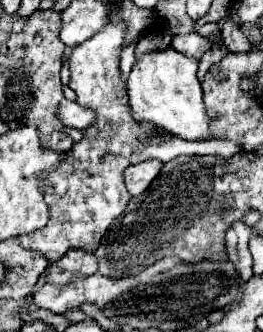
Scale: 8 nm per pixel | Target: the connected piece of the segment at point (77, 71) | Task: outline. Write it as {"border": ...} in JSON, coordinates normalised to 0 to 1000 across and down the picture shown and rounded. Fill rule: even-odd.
{"border":[[[414,69],[369,105],[308,130],[278,148],[262,172],[270,244],[262,262],[293,280],[293,310],[323,322],[354,322],[369,334],[369,370],[323,389],[323,413],[300,431],[232,467],[224,503],[171,527],[163,587],[171,611],[186,611],[186,672],[133,696],[118,714],[80,714],[80,738],[118,756],[163,762],[186,786],[232,780],[262,750],[308,744],[331,756],[369,756],[392,708],[407,702],[414,678],[468,642],[498,587],[471,554],[468,521],[490,497],[551,485],[567,473],[597,473],[605,485],[635,491],[681,467],[825,467],[840,479],[878,479],[894,461],[924,449],[886,437],[886,425],[795,419],[795,425],[696,425],[665,407],[635,419],[605,410],[605,389],[578,373],[555,380],[513,364],[490,310],[475,256],[452,238],[452,166],[460,130],[475,111],[475,81],[460,69]],[[570,401],[593,401],[570,410]]]}

